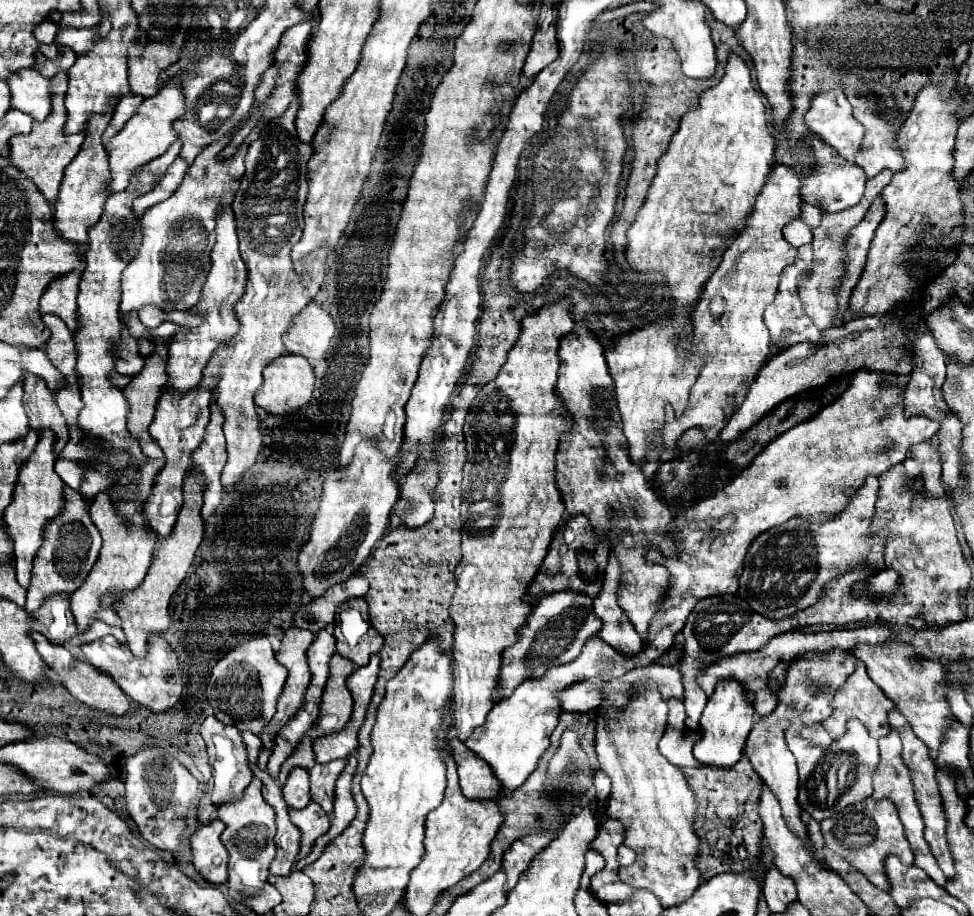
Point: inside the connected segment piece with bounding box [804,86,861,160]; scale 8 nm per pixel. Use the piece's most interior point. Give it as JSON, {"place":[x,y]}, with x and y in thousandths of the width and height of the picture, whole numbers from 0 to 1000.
{"place":[852,128]}

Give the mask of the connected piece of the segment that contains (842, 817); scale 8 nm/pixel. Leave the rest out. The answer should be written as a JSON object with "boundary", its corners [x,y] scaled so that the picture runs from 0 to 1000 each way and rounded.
{"boundary":[[[890,871],[882,878],[870,880],[859,893],[849,893],[843,897],[843,908],[849,924],[866,934],[874,945],[884,950],[900,969],[911,972],[911,954],[909,954],[909,937],[911,932],[919,932],[927,943],[937,943],[935,924],[927,910],[927,900],[923,895],[921,882],[915,873],[896,873]]]}

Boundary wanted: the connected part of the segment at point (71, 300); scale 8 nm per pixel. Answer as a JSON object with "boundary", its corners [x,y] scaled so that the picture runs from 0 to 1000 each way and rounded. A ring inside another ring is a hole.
{"boundary":[[[77,295],[65,303],[59,303],[50,310],[48,319],[42,325],[42,343],[61,345],[73,362],[81,358],[77,356],[77,352],[81,352],[81,347],[77,347],[81,306],[83,306],[83,295]]]}

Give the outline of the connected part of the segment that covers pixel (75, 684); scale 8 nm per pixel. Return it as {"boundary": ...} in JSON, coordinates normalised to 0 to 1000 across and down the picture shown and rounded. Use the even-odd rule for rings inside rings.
{"boundary":[[[32,690],[32,697],[34,697],[36,707],[42,714],[44,723],[61,738],[63,747],[71,753],[71,758],[75,762],[89,769],[91,773],[108,775],[116,782],[126,782],[134,775],[134,764],[126,758],[126,753],[122,753],[122,749],[118,749],[118,745],[114,745],[114,740],[110,740],[110,736],[102,736],[102,731],[98,731],[98,727],[93,727],[91,723],[83,723],[83,721],[75,718],[71,714],[71,710],[67,710],[65,705],[52,705],[52,701],[48,701],[48,697],[44,697],[44,692],[40,692],[40,690]]]}

